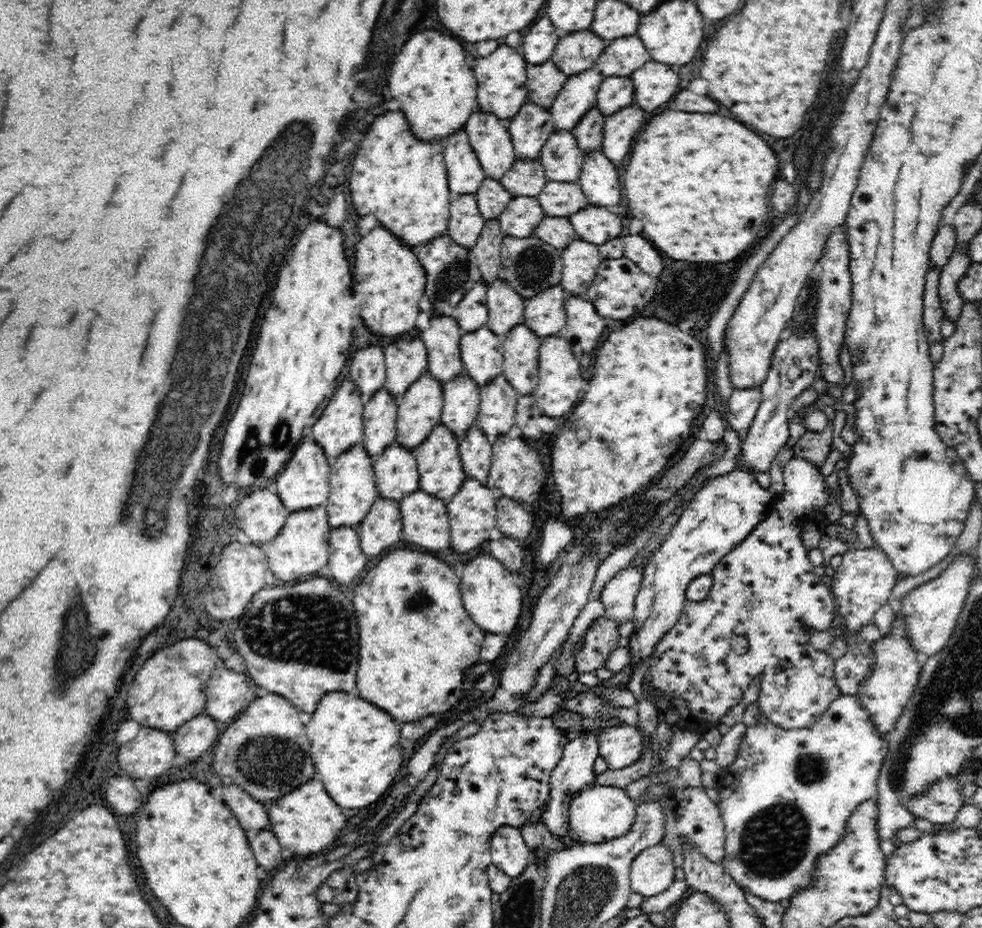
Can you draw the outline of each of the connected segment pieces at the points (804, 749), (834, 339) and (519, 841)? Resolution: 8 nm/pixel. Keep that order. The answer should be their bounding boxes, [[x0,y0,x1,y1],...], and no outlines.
[[716,695,889,903],[815,223,852,393],[489,826,532,877]]

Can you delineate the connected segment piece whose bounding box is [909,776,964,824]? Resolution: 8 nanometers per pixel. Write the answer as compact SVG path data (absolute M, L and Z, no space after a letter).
M960 776L937 783L926 797L913 799L909 803L909 810L930 822L951 824L961 807L964 806L957 790L959 779Z

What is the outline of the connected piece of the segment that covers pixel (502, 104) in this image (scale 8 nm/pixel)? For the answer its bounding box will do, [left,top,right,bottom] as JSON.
[474,41,528,120]

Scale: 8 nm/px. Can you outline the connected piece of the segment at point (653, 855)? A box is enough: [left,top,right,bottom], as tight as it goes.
[630,842,675,899]

